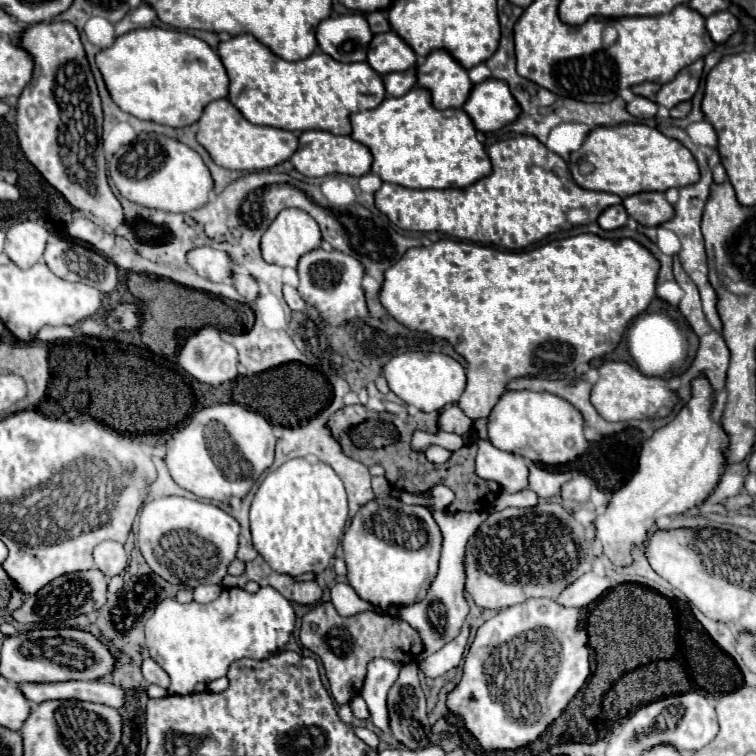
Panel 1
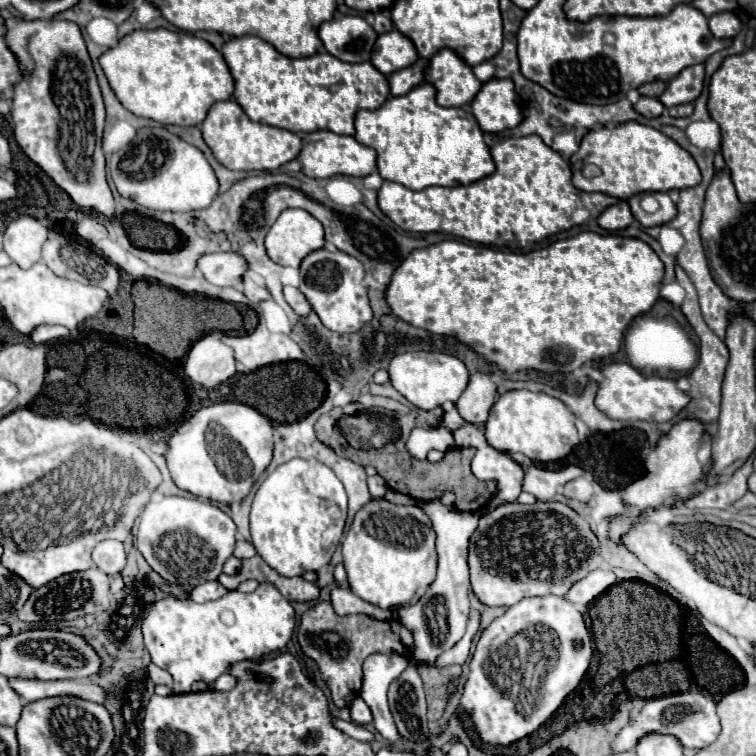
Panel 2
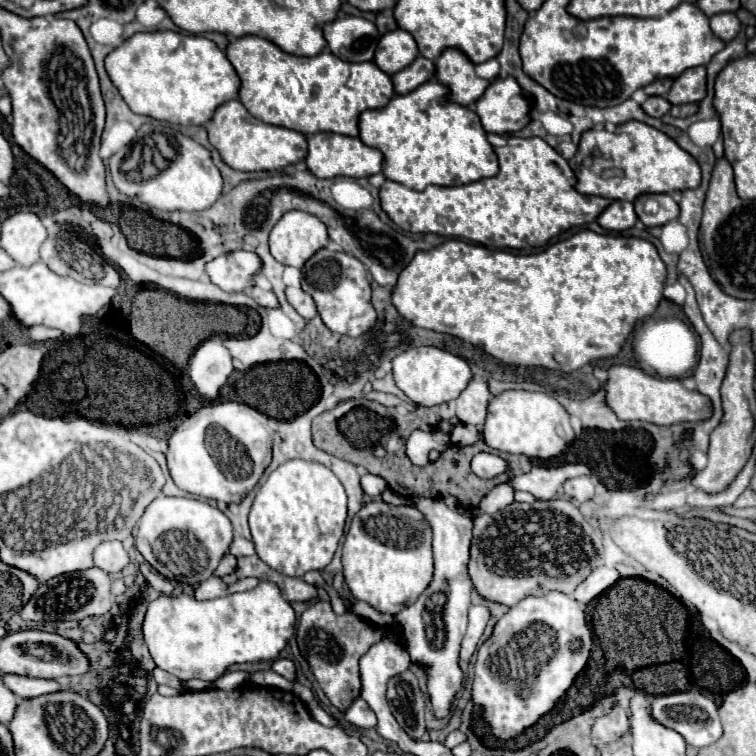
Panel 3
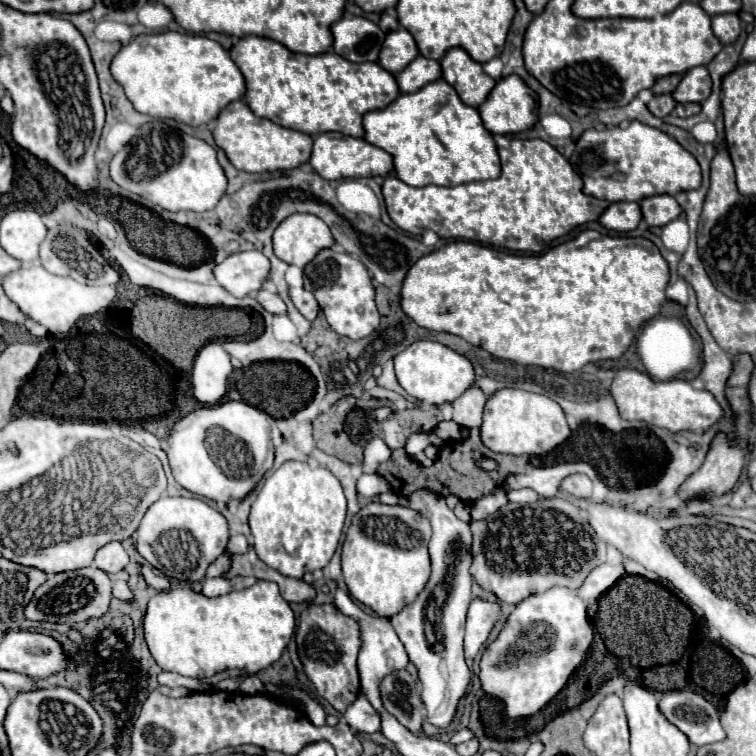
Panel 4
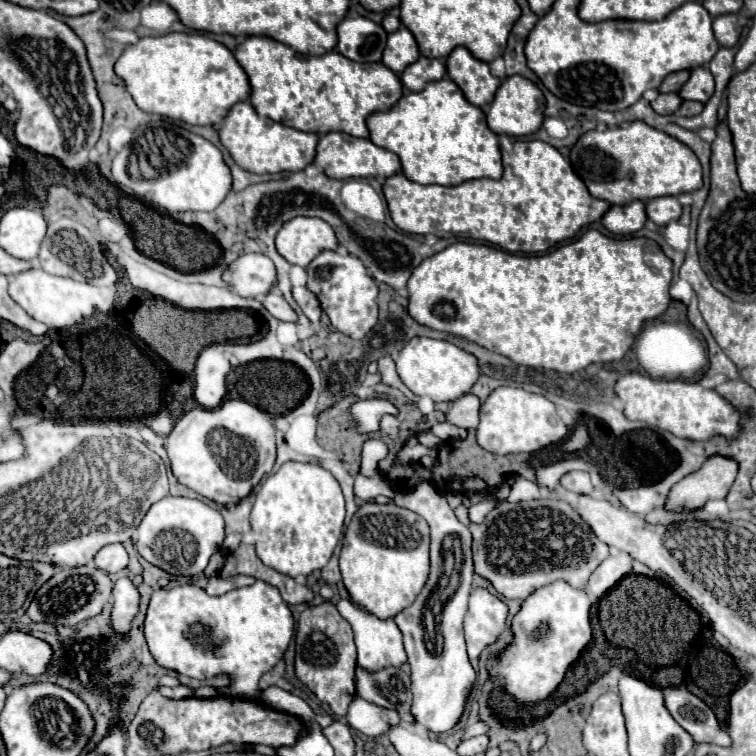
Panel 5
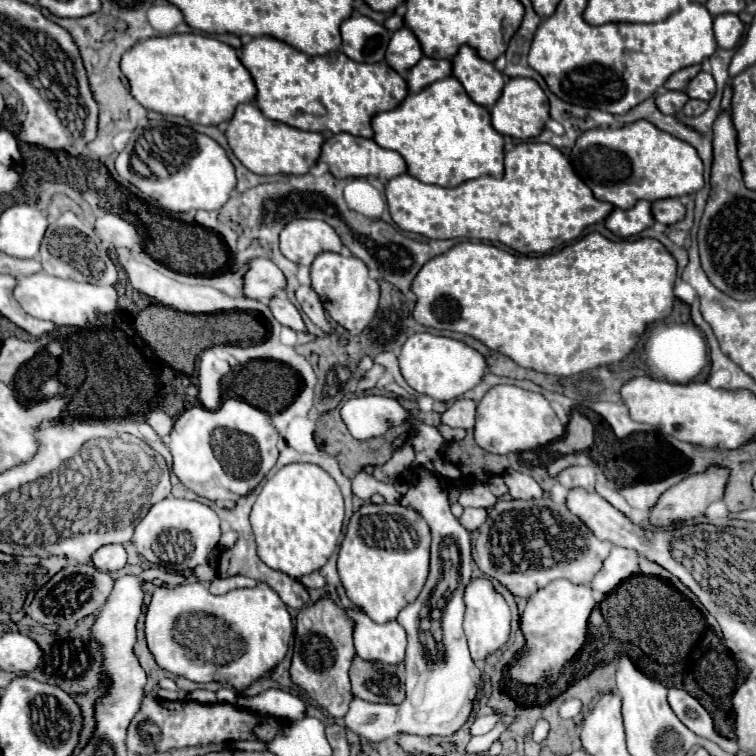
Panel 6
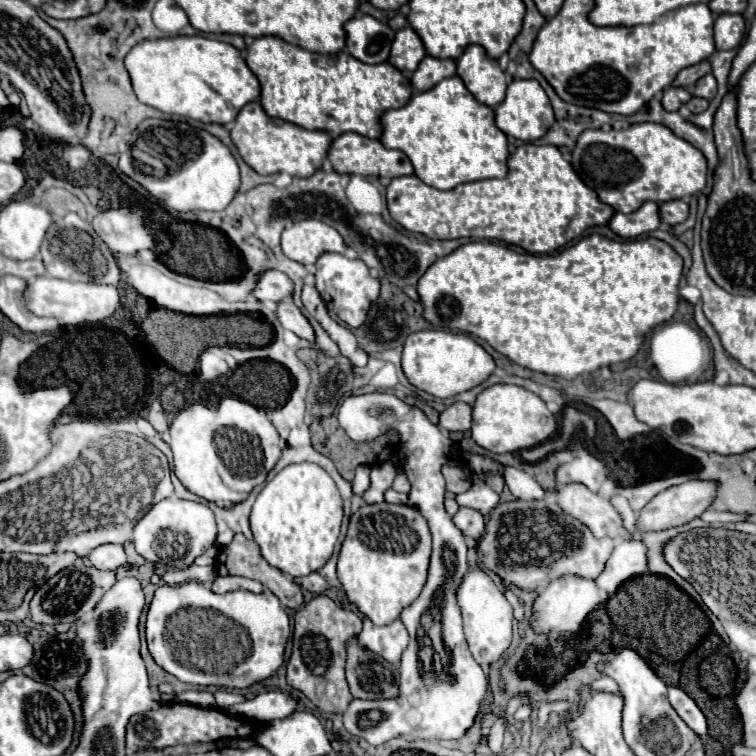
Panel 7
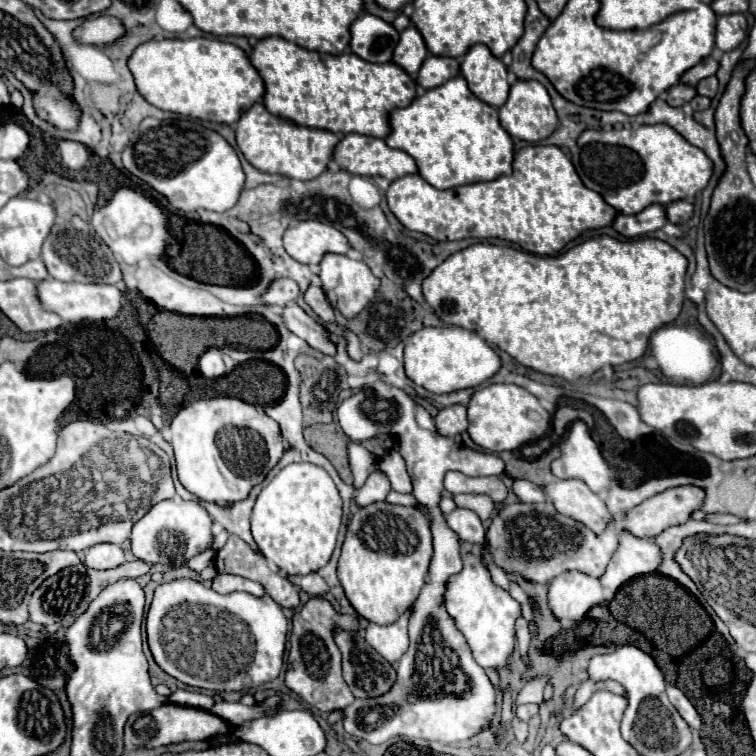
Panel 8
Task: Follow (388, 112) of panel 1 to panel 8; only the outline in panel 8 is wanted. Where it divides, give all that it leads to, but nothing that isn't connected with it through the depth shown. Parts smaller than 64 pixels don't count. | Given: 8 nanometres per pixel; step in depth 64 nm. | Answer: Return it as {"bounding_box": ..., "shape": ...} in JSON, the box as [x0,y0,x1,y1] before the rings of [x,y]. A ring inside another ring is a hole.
{"bounding_box":[386,76,512,190],"shape":[[[454,76],[442,86],[416,96],[410,106],[396,108],[390,114],[390,124],[392,134],[386,138],[386,144],[408,152],[418,164],[420,176],[438,190],[490,182],[512,172],[512,136],[502,128],[498,110],[478,100],[464,76]]]}

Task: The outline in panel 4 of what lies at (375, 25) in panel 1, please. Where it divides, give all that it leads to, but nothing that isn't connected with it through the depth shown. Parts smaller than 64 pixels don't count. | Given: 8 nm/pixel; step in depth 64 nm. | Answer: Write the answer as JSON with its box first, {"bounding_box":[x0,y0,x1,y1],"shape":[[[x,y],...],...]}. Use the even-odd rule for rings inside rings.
{"bounding_box":[380,8,400,32],"shape":[[[392,8],[392,10],[386,10],[386,12],[382,14],[382,18],[380,18],[380,28],[384,28],[384,32],[392,32],[392,30],[400,28],[398,16],[396,16],[396,10],[394,10],[394,8]]]}

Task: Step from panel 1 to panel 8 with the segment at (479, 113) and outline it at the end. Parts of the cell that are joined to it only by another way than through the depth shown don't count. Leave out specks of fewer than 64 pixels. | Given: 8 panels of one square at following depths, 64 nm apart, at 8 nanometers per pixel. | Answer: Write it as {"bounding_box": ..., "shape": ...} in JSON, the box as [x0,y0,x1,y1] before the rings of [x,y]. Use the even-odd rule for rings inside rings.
{"bounding_box":[500,80,558,142],"shape":[[[518,80],[510,88],[508,102],[500,108],[500,124],[508,130],[510,136],[526,142],[540,142],[548,138],[558,128],[558,116],[552,106],[548,90],[536,80]]]}

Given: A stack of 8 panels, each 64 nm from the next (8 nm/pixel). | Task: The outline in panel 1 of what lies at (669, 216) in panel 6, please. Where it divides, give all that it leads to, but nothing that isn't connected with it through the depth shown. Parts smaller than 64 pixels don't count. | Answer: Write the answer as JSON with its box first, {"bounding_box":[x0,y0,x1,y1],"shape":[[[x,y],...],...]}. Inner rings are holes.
{"bounding_box":[624,192,674,226],"shape":[[[640,192],[628,196],[624,198],[624,206],[628,214],[642,226],[660,226],[674,216],[674,208],[662,192]],[[644,200],[652,200],[652,204],[646,204]]]}

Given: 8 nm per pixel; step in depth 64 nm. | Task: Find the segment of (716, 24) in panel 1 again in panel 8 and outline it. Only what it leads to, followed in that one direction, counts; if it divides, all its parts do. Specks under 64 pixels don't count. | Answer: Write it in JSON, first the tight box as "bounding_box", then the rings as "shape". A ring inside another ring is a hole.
{"bounding_box":[716,14,748,52],"shape":[[[744,14],[720,16],[716,26],[716,48],[720,48],[722,52],[734,50],[746,38],[746,32],[748,32],[748,22]]]}

